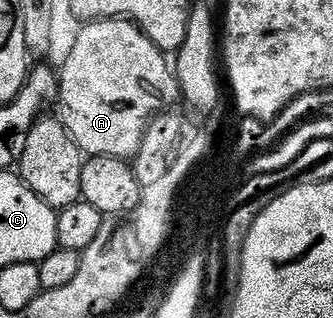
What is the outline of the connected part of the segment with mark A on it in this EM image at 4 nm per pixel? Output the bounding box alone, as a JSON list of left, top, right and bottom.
[57,18,179,158]

